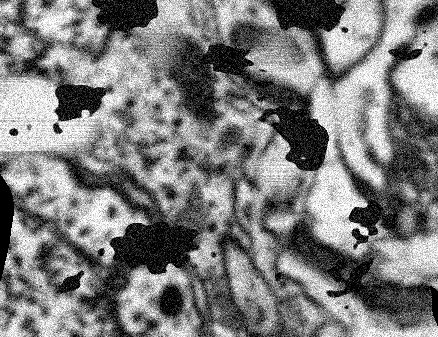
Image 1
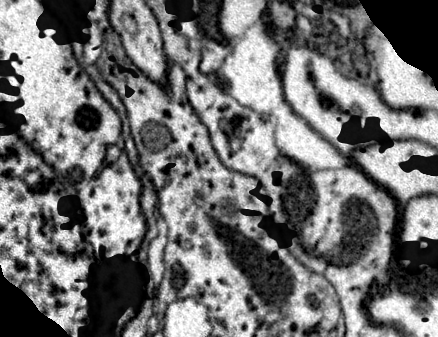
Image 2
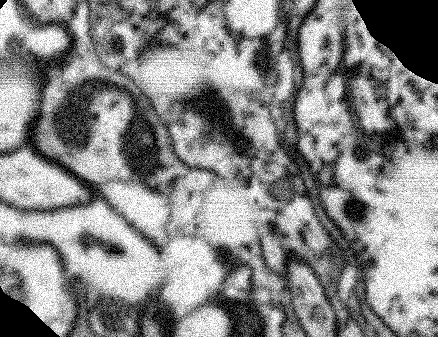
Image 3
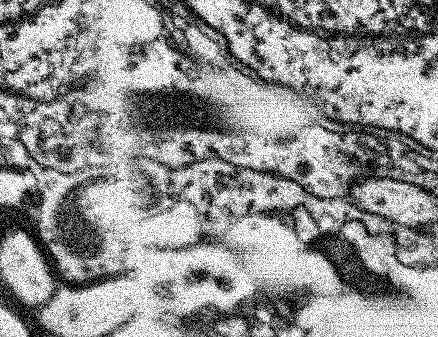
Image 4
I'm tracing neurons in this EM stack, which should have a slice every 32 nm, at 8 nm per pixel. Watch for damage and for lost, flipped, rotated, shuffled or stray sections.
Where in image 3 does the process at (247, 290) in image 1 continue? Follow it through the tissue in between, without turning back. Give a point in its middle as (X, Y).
(319, 322)

